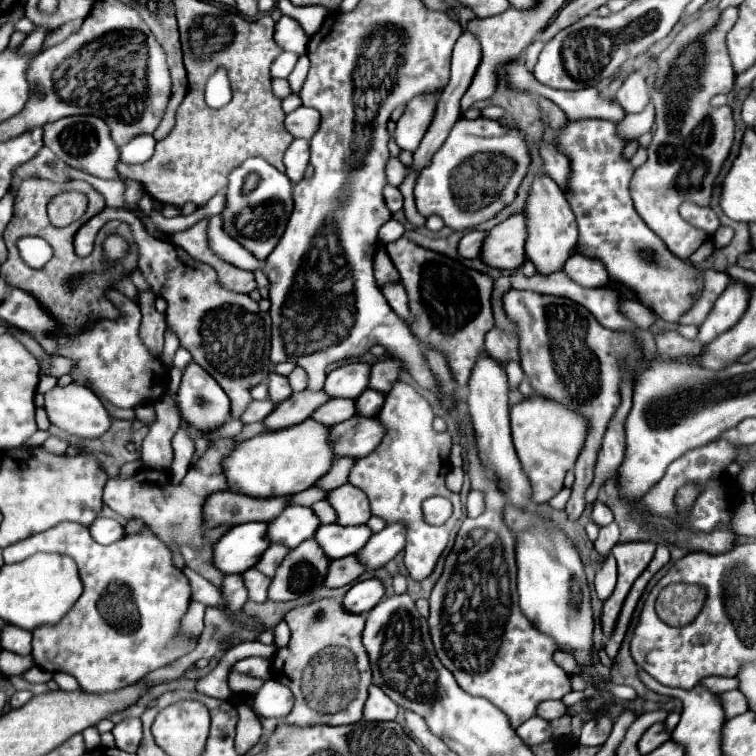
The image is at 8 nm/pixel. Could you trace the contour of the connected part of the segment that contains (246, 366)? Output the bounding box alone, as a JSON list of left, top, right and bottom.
[74,207,270,419]

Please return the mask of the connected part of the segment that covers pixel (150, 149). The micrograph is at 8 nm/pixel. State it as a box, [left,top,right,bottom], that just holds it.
[120,133,156,165]

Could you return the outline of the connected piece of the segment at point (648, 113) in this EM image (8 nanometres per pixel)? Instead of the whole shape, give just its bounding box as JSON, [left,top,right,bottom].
[616,103,655,141]

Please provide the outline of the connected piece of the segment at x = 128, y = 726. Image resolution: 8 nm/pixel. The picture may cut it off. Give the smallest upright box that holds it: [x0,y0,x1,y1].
[112,719,142,753]

